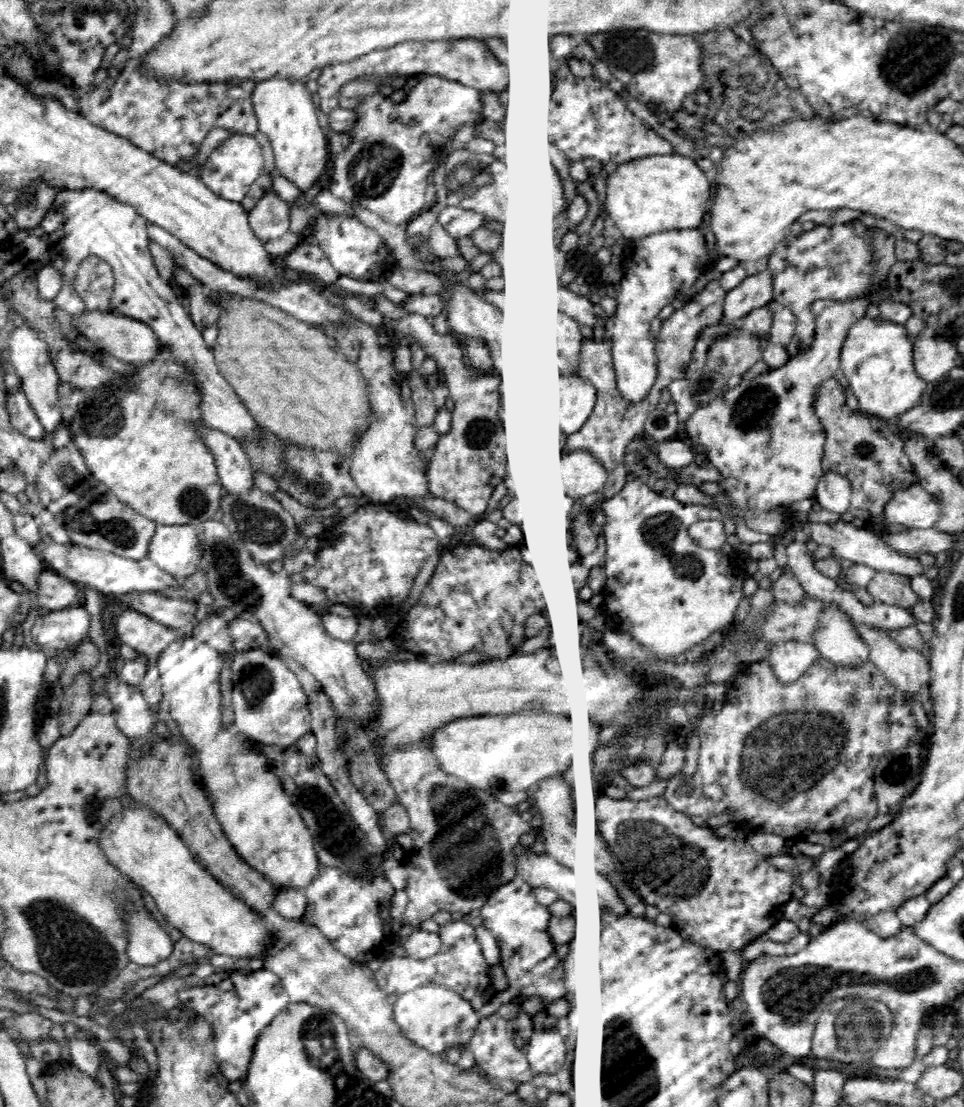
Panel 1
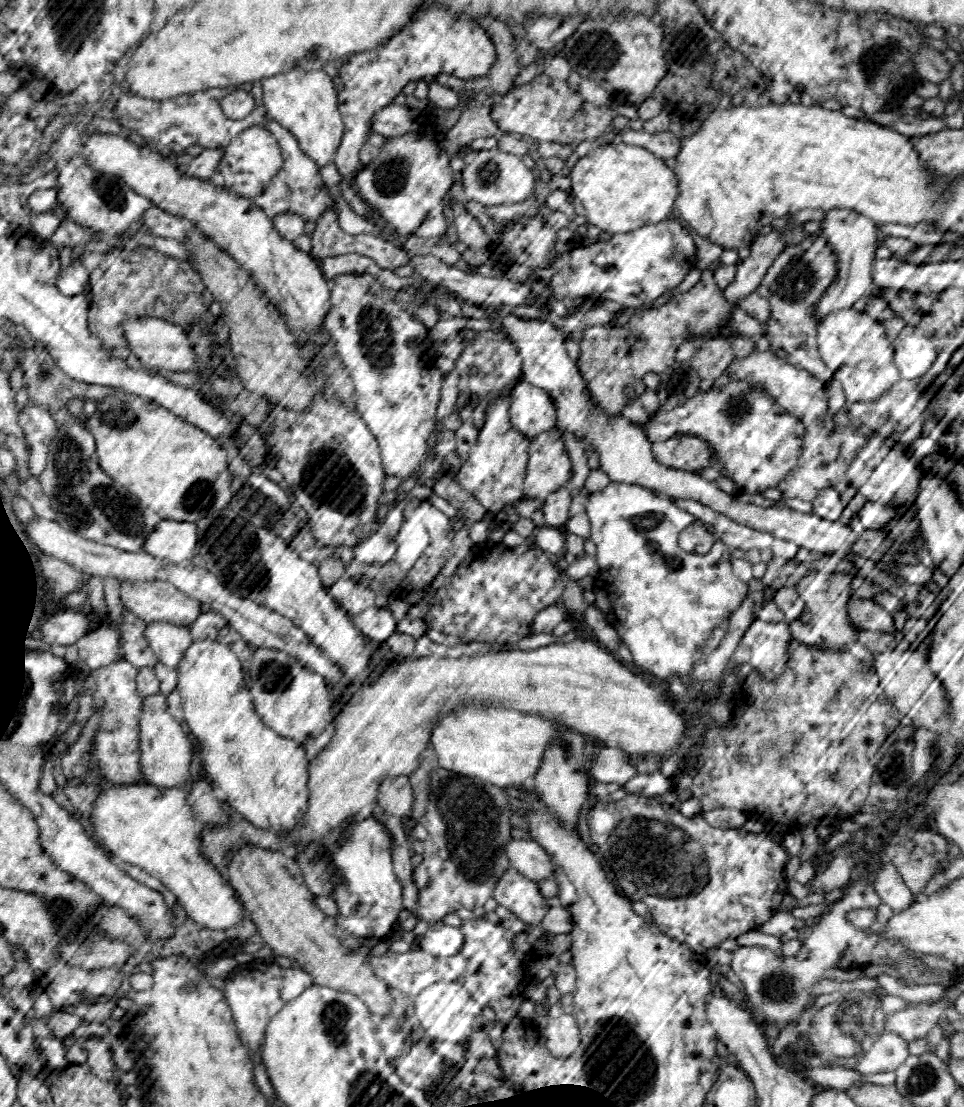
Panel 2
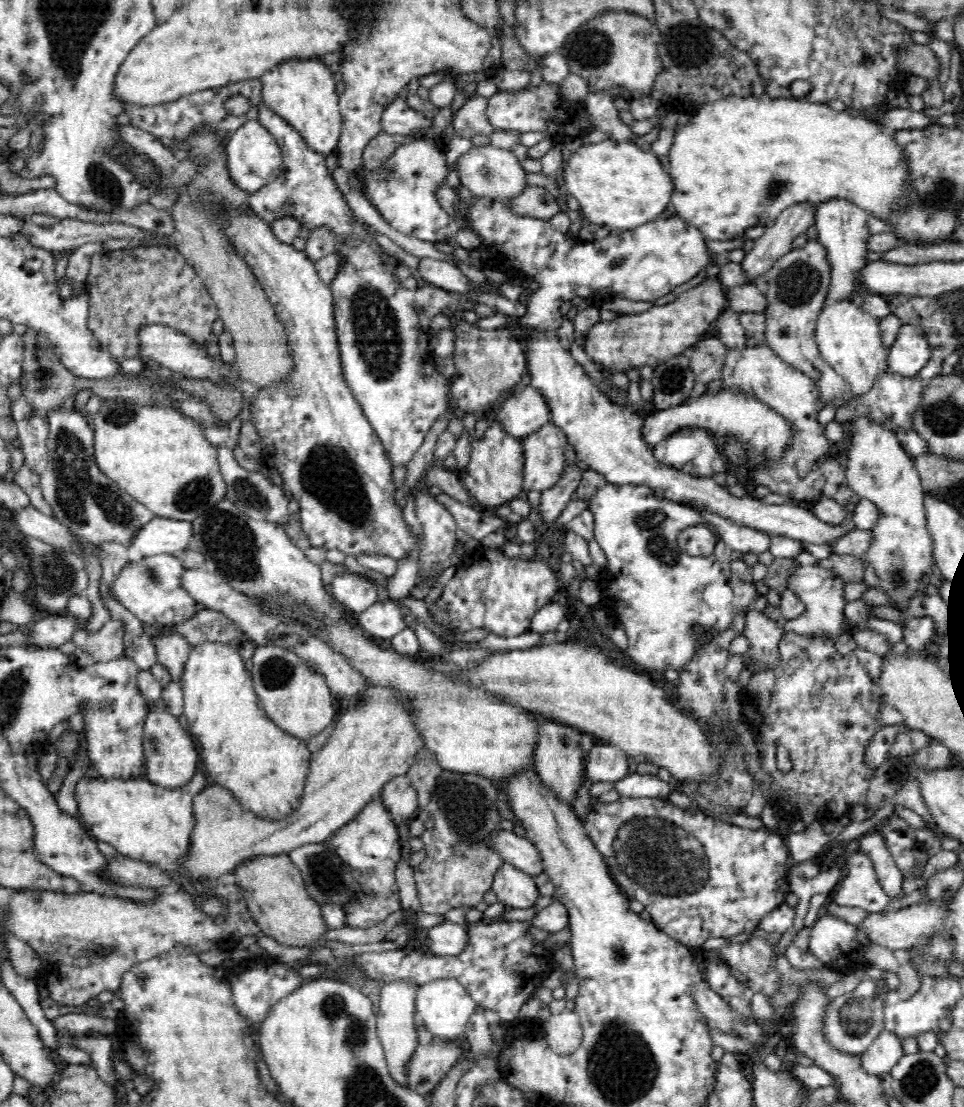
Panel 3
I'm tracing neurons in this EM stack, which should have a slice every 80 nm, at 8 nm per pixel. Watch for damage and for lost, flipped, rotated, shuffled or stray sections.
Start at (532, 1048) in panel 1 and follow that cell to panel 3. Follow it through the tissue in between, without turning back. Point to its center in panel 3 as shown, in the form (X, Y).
(564, 1032)

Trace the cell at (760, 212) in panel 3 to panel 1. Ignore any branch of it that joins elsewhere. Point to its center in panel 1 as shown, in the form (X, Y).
(767, 183)

